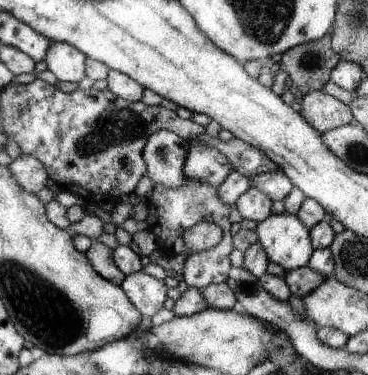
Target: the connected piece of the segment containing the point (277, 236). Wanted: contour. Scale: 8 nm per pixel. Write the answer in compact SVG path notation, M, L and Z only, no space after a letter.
M287 212L279 215L270 215L269 219L259 223L255 228L258 243L261 244L265 254L271 262L279 264L285 272L297 270L306 267L314 254L313 241L310 238L310 229L308 229L297 215L291 215Z

